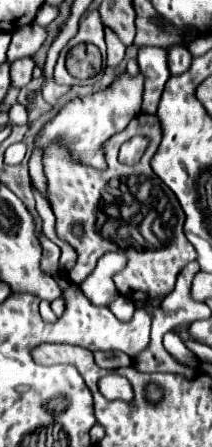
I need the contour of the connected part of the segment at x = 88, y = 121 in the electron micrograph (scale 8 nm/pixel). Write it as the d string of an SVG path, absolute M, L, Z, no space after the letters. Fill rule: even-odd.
M141 72L137 77L129 77L127 73L121 73L107 89L93 93L89 97L83 97L83 99L73 99L71 103L67 103L59 111L59 115L43 127L43 131L39 133L39 137L35 141L35 147L45 149L51 141L57 139L73 151L73 157L77 161L85 161L87 165L91 165L95 169L107 169L105 157L99 151L101 143L105 143L111 135L123 131L127 127L127 123L141 113L143 89L144 77L141 77Z

